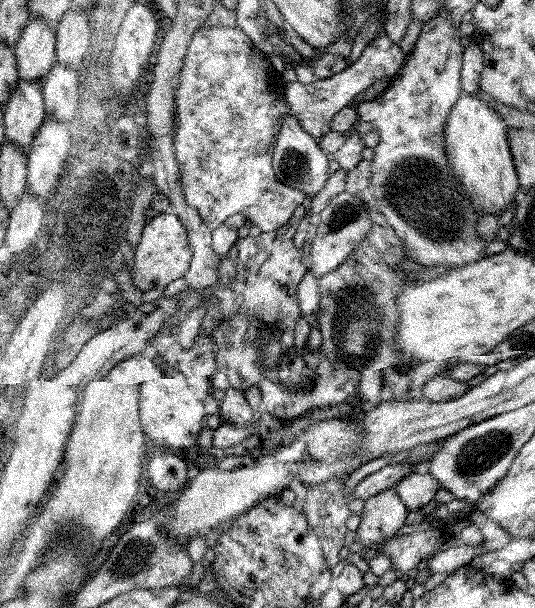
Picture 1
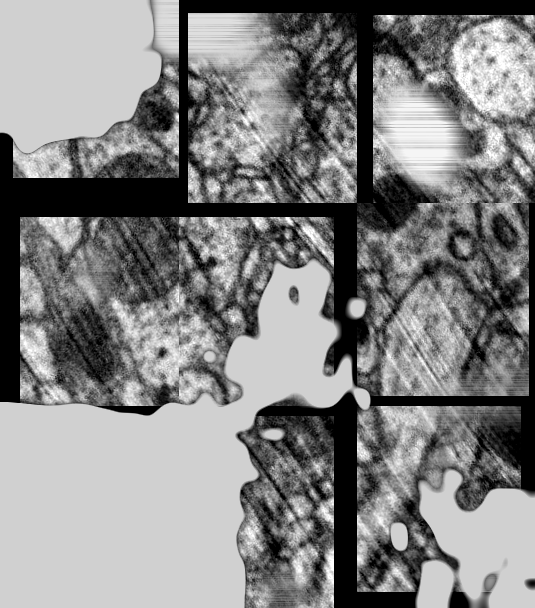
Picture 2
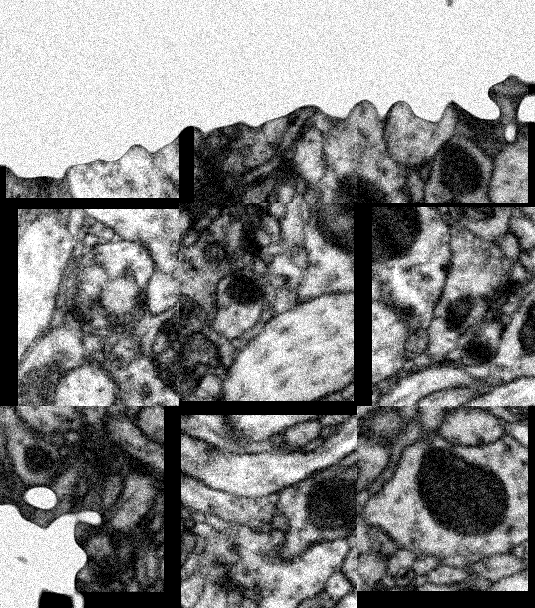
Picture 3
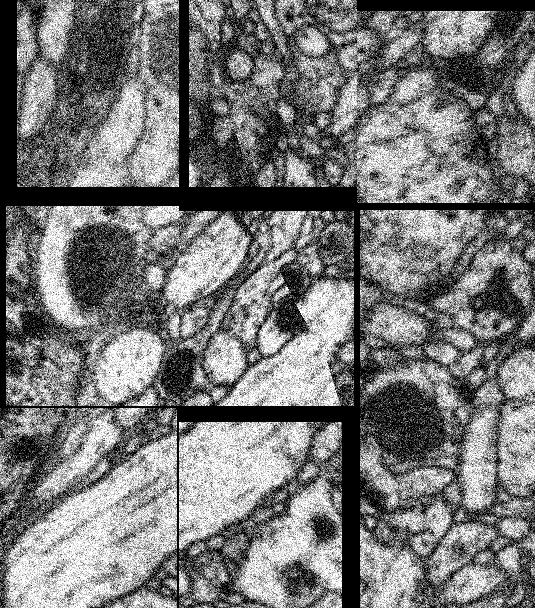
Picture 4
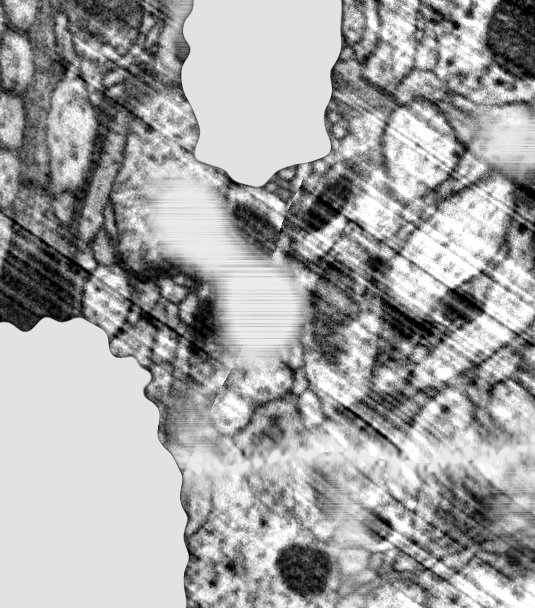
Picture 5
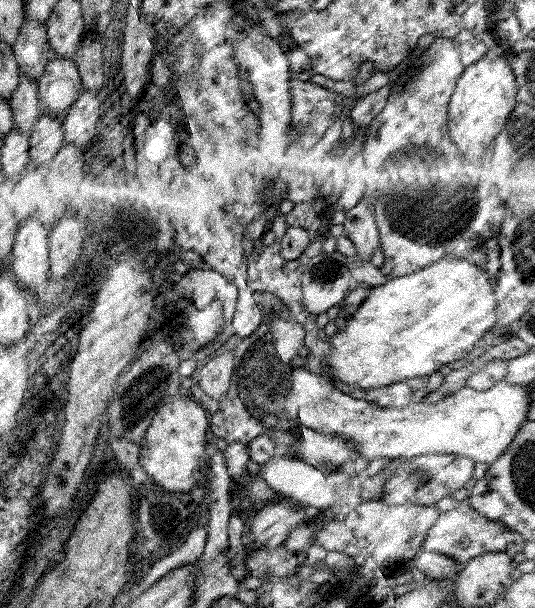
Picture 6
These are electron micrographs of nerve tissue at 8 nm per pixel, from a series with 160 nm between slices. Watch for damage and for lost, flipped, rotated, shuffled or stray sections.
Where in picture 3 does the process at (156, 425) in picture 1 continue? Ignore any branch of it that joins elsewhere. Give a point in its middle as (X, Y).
(84, 404)

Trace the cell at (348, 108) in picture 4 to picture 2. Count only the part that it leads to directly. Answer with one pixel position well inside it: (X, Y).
(314, 237)

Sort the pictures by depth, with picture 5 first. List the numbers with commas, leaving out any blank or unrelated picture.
5, 1, 6, 3, 2, 4

